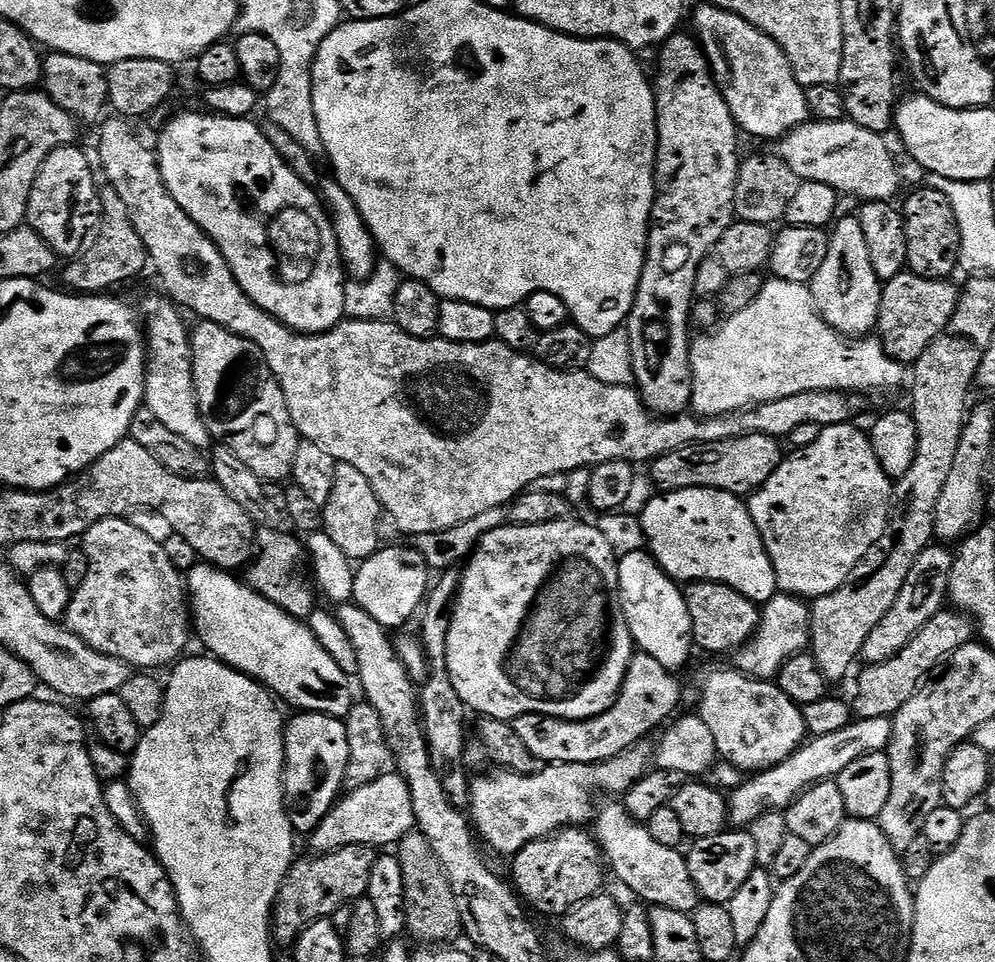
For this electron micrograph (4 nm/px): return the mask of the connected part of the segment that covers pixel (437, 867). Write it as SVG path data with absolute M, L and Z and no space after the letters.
M413 830L400 840L396 846L396 855L399 858L399 865L402 867L404 913L407 922L405 929L417 943L426 946L446 946L455 943L456 939L461 939L463 928L461 926L461 915L458 912L457 902L454 900L454 892L450 888L446 872L442 868L442 862L430 847L430 842L426 841L424 835L418 830Z

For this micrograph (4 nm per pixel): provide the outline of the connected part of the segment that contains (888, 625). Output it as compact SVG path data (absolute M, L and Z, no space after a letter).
M940 542L929 544L926 550L922 550L922 554L918 554L914 567L906 577L906 586L902 586L894 606L890 606L886 618L882 618L882 622L878 622L874 630L870 630L870 638L866 638L862 646L860 655L865 665L894 658L894 654L898 654L898 650L902 650L914 638L914 634L918 634L918 630L922 630L922 626L930 622L930 618L945 611L948 575L952 569L953 559L953 549Z

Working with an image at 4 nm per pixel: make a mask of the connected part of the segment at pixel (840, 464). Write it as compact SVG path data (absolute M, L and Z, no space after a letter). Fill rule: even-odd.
M849 422L822 428L818 440L813 445L797 448L791 454L785 455L778 470L774 470L774 474L770 474L770 478L758 491L747 497L748 513L750 518L754 518L754 526L762 538L770 562L774 566L776 587L783 595L801 598L832 595L834 590L838 590L845 582L852 579L852 571L866 559L870 549L878 542L878 538L882 538L882 534L888 529L888 521L894 511L894 482L888 477L886 470L882 470L882 466L878 462L878 454L874 454L874 446L869 433L865 429L863 432L862 429L855 428L856 426L855 423Z

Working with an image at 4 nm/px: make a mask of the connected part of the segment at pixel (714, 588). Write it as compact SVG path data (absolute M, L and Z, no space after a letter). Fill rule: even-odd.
M697 580L689 583L683 593L690 610L692 638L697 649L734 654L756 633L761 609L738 590L725 584L715 584L712 580Z

